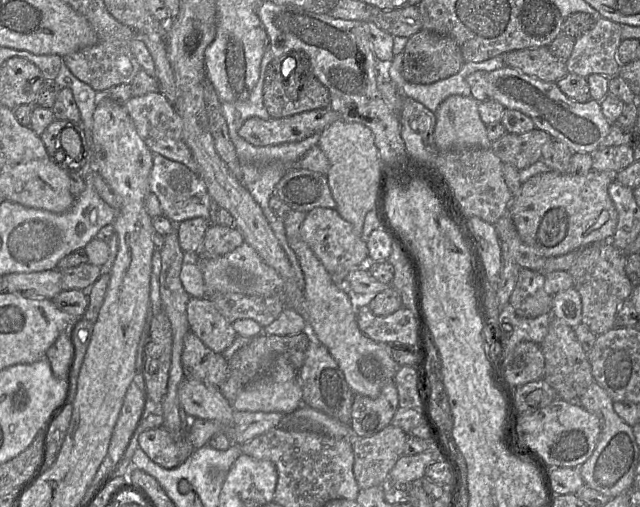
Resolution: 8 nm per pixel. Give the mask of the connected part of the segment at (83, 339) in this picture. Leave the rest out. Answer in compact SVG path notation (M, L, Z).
M83 318L78 319L72 327L71 339L74 346L74 357L68 376L69 390L67 403L73 402L75 398L78 376L92 337L93 328L93 323Z

